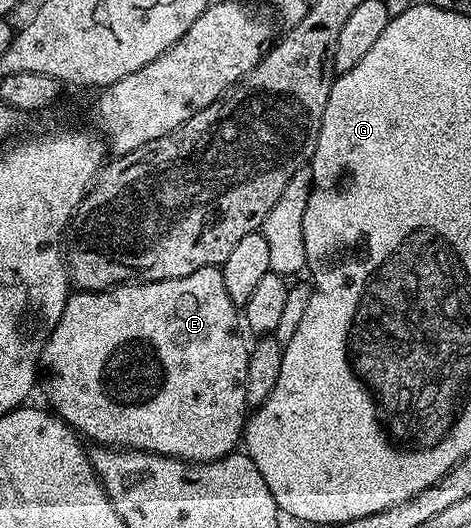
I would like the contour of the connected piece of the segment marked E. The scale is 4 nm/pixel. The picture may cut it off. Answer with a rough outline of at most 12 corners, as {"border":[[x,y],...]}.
{"border":[[218,267],[75,290],[50,411],[96,445],[240,447],[249,344]]}

